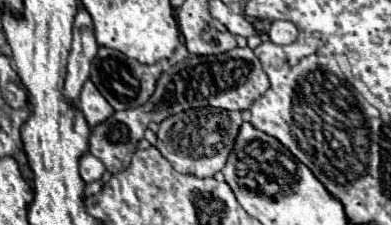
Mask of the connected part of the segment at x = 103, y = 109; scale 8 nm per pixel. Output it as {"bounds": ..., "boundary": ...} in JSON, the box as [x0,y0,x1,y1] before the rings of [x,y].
{"bounds":[78,79,114,127],"boundary":[[[90,79],[82,85],[78,105],[90,127],[106,121],[114,113],[114,109],[108,105],[108,101],[102,97],[102,93],[96,89],[96,85]]]}

